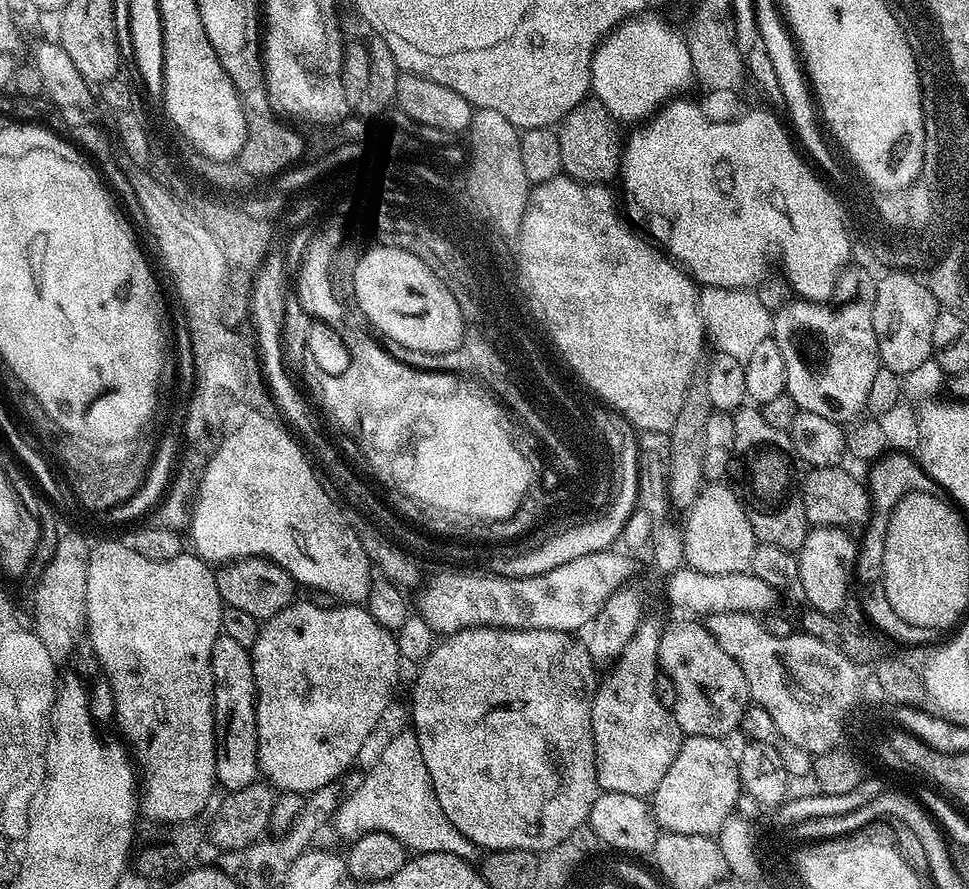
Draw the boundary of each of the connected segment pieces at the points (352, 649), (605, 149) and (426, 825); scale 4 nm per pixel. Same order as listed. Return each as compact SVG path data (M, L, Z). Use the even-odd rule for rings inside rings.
M294 602L274 618L263 621L260 637L250 649L254 666L256 683L256 725L258 726L258 758L260 771L267 783L275 786L280 792L300 792L312 794L327 784L332 784L356 759L364 748L364 743L372 736L372 731L380 724L388 703L392 700L392 691L396 688L396 675L400 672L402 657L397 644L397 637L389 629L383 628L371 616L364 606L338 606L334 610L318 610L311 602Z
M586 98L570 114L560 120L555 129L560 151L560 167L563 175L577 180L579 184L603 184L616 180L622 159L621 125L610 110L595 98Z
M407 731L389 738L388 745L381 750L364 781L337 806L337 834L351 842L371 832L385 832L398 838L398 842L416 854L454 854L463 860L475 861L478 856L476 845L453 826L446 814L442 814L426 762L422 762L422 750L418 750L418 738L415 731Z

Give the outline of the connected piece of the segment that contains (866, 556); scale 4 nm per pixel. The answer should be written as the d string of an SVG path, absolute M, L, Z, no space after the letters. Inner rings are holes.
M888 450L883 455L873 460L868 469L866 485L871 500L871 512L867 527L863 529L859 537L856 549L857 565L876 564L882 566L886 562L886 530L890 530L890 514L894 514L894 506L906 498L911 492L929 492L935 496L943 497L945 490L941 484L936 484L934 478L930 478L925 472L919 459L915 455L904 450Z

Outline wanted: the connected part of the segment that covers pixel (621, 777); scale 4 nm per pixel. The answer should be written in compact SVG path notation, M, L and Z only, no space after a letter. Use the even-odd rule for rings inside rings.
M651 618L641 620L634 638L626 642L622 654L617 656L608 673L603 673L592 695L592 737L596 747L596 780L605 792L634 794L651 797L652 791L666 778L666 770L680 753L682 733L673 709L660 701L656 673L660 668L660 637L662 624Z

